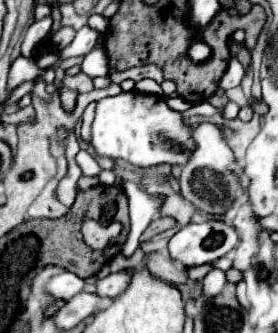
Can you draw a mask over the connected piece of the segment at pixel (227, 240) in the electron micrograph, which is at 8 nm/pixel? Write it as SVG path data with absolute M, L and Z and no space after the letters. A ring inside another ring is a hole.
M209 220L203 224L187 224L169 240L169 254L183 266L193 268L201 264L213 264L239 244L235 228L221 220Z

